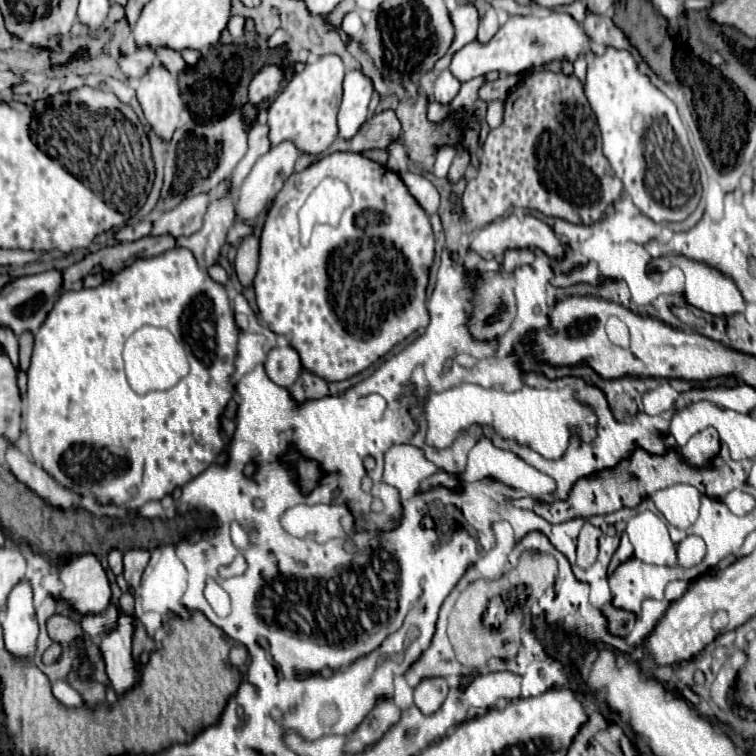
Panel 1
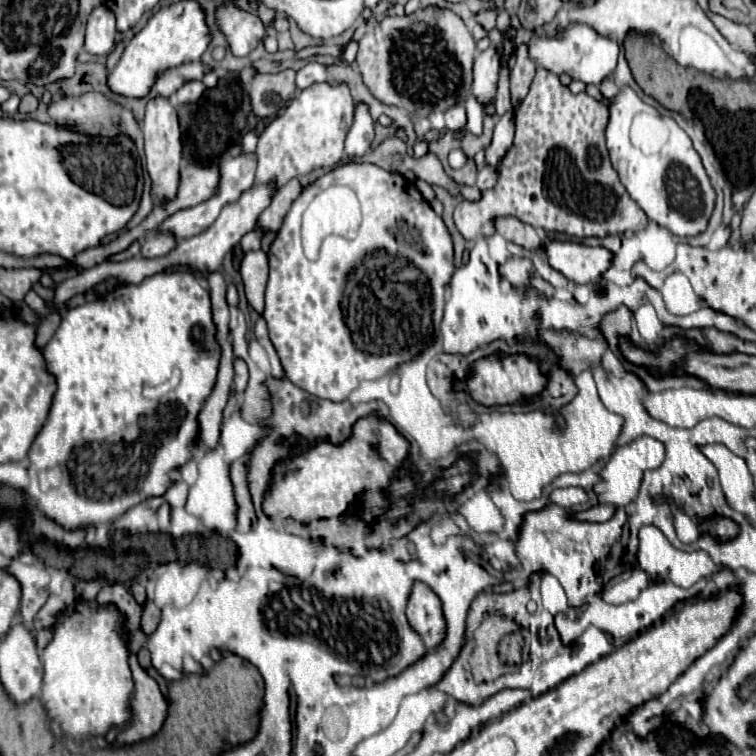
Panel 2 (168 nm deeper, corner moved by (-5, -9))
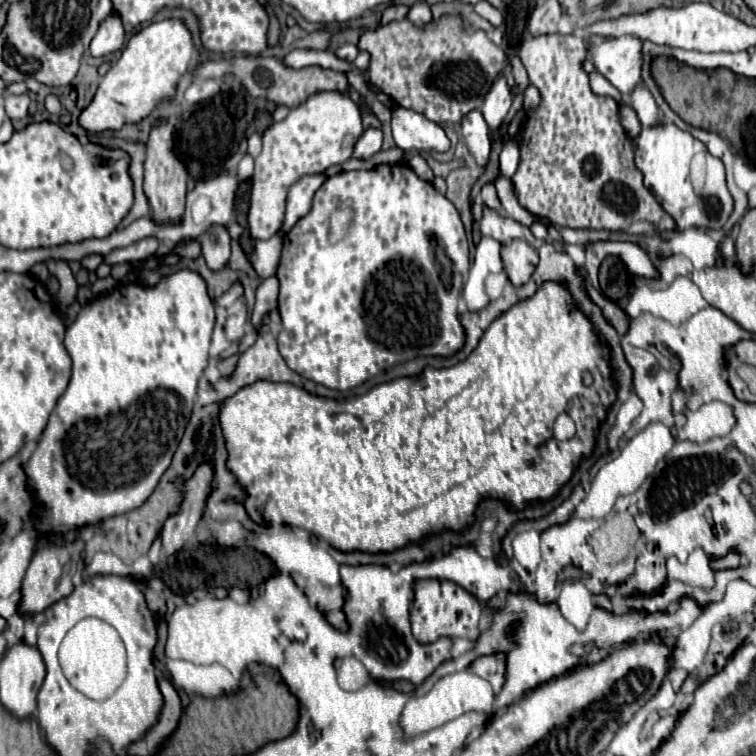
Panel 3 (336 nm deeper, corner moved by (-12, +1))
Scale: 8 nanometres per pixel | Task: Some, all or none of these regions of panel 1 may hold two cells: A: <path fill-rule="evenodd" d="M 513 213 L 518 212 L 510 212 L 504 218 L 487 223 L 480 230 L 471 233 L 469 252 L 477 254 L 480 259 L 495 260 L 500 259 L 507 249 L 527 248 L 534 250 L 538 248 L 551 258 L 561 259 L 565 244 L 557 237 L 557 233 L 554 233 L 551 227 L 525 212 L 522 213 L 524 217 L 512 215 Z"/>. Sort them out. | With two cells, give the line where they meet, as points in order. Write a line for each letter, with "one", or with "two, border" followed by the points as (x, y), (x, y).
A: one

